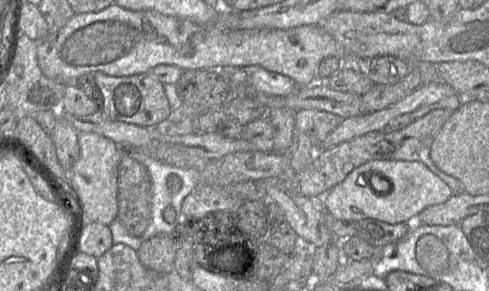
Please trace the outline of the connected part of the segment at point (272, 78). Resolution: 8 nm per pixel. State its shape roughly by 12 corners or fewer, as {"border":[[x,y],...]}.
{"border":[[261,66],[243,68],[265,95],[289,96],[299,88],[287,76]]}

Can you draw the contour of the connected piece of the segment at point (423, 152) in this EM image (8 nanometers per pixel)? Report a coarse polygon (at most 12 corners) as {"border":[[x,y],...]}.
{"border":[[436,109],[401,130],[383,130],[381,157],[420,162],[454,195],[462,183],[430,158],[435,136],[455,110]]}

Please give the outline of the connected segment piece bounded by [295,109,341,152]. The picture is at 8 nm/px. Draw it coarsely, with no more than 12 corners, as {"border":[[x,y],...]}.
{"border":[[313,109],[298,111],[295,128],[317,147],[341,118]]}

